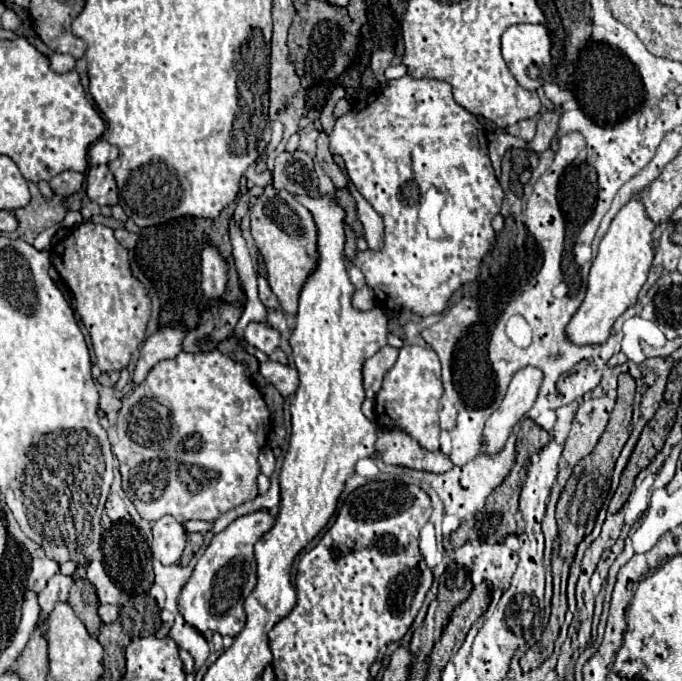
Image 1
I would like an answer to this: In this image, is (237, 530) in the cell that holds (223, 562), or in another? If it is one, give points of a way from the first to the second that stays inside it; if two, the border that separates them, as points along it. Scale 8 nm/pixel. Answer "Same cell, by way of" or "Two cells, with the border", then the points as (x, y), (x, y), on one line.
Same cell, by way of (227, 546)

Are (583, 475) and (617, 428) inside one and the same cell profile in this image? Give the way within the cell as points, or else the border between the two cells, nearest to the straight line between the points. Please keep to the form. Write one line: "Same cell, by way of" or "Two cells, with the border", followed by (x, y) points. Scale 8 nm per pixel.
Same cell, by way of (599, 450)

